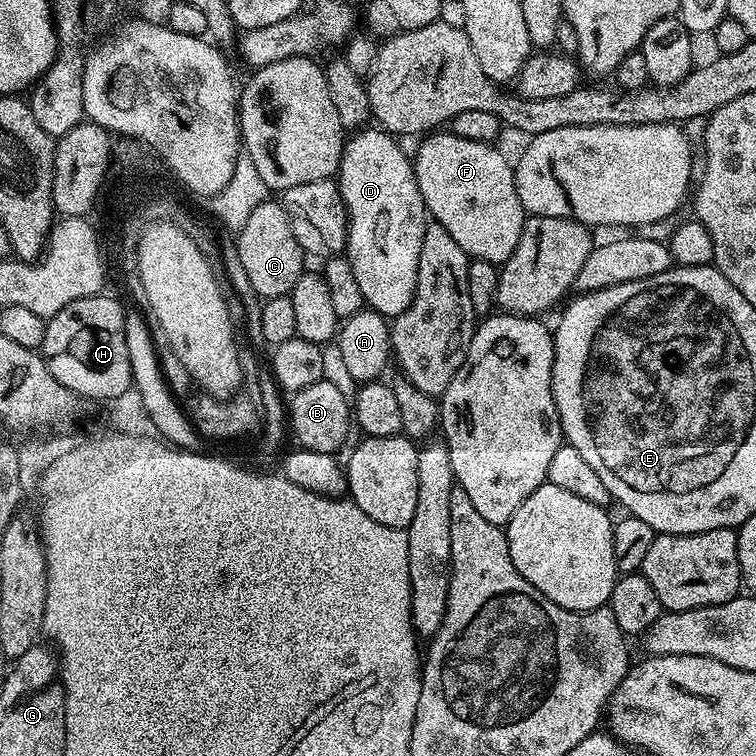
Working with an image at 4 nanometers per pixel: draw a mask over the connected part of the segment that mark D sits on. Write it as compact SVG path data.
M365 126L355 133L356 136L347 141L344 146L344 153L340 159L340 170L338 173L338 183L340 193L344 199L344 205L348 211L348 243L346 245L346 255L354 278L358 278L358 286L364 295L364 303L367 307L373 308L376 312L381 312L386 318L395 318L398 314L402 314L402 310L406 310L406 306L410 306L410 302L414 298L414 290L416 289L416 279L418 278L418 254L422 254L422 234L424 227L430 223L429 217L426 215L426 209L422 202L422 194L418 190L418 182L416 181L416 170L413 161L396 145L397 137L390 132L385 131L380 126Z

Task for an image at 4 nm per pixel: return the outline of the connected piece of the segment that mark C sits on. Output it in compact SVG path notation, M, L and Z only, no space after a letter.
M269 198L263 200L258 206L254 206L250 218L246 218L246 222L240 227L234 240L242 267L246 270L246 275L250 278L250 284L260 298L289 295L293 286L298 282L298 278L303 276L306 271L306 265L304 265L306 253L294 238L294 230L290 230L290 218L286 214L283 203L276 201L275 204L274 200Z

